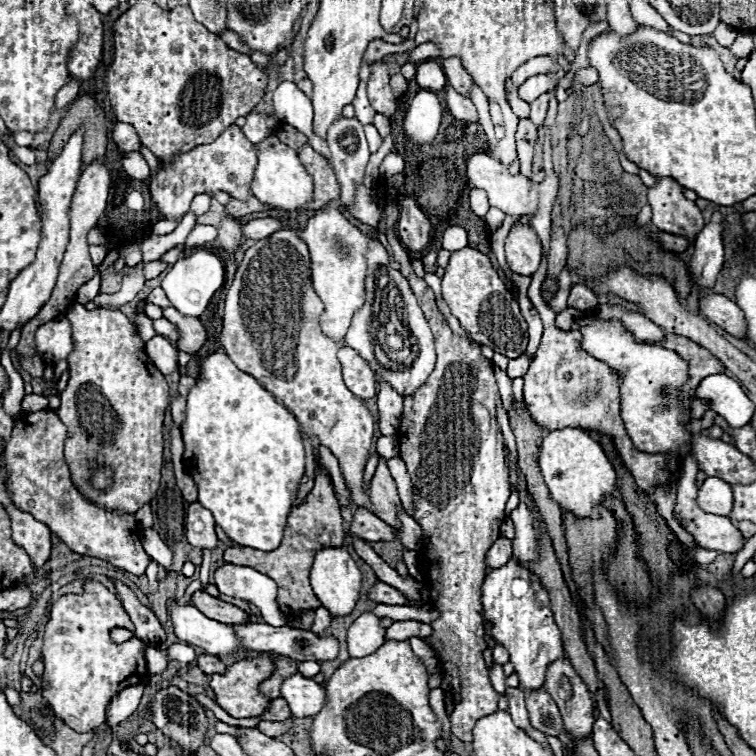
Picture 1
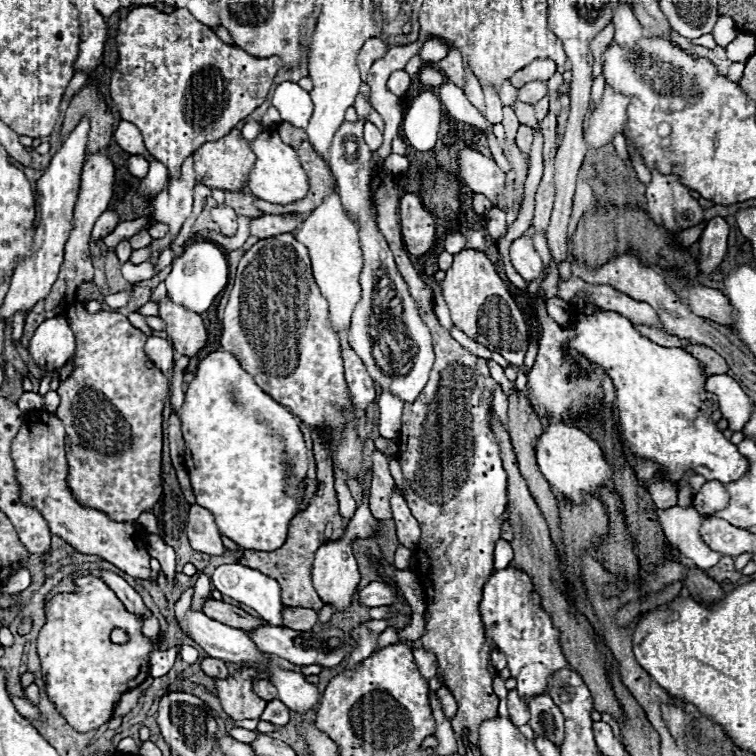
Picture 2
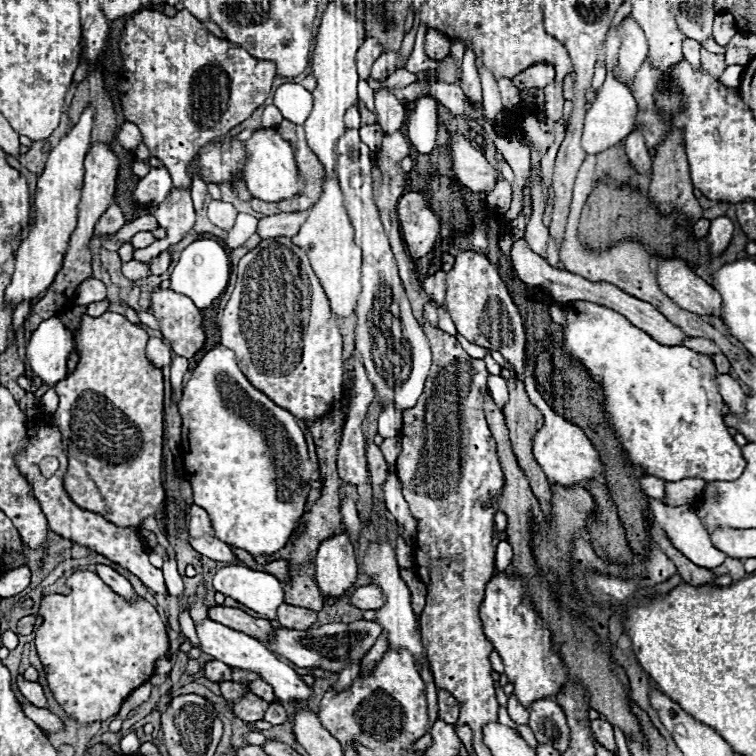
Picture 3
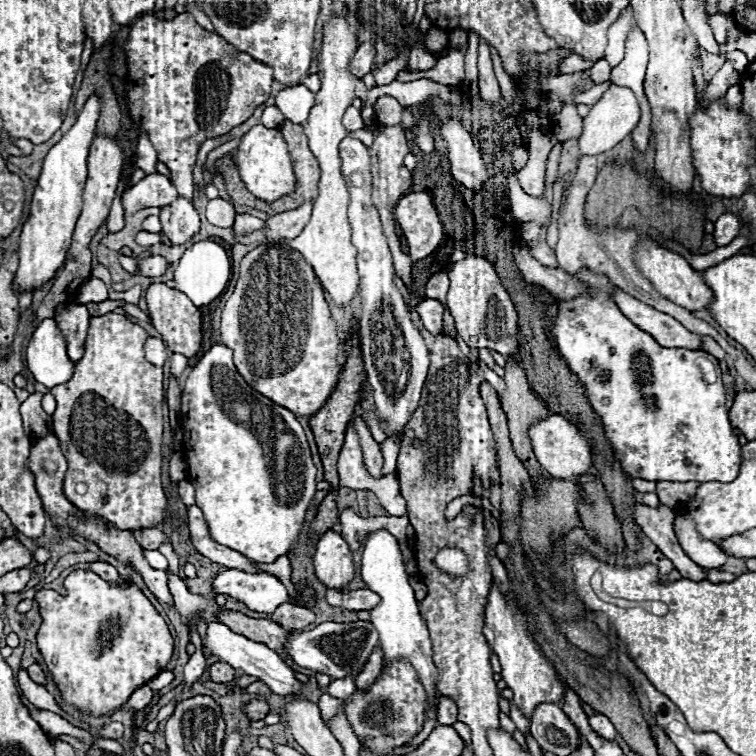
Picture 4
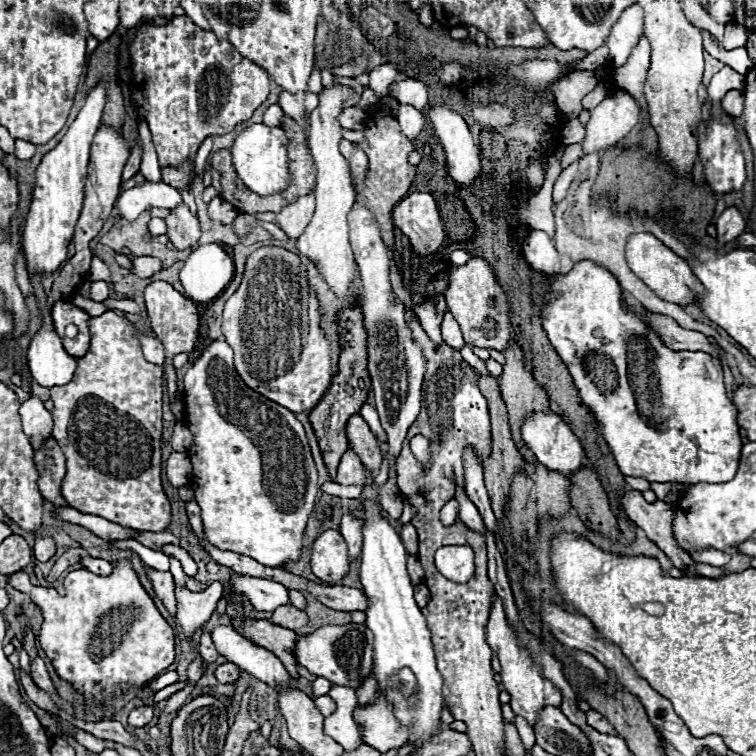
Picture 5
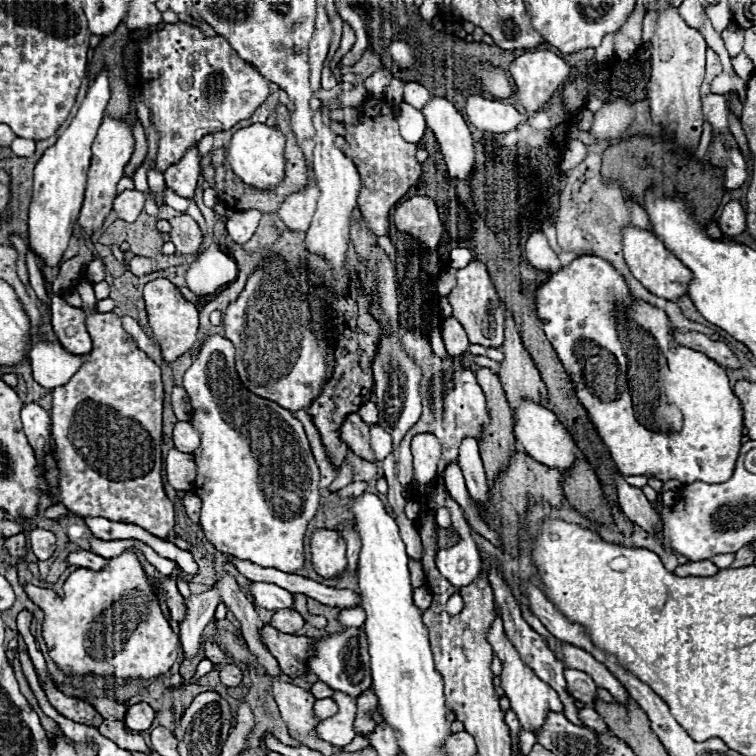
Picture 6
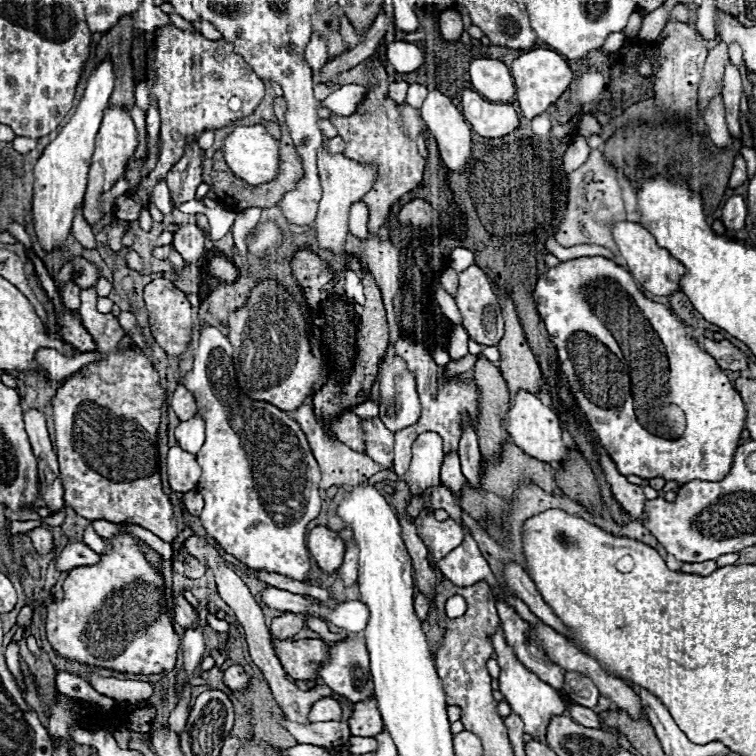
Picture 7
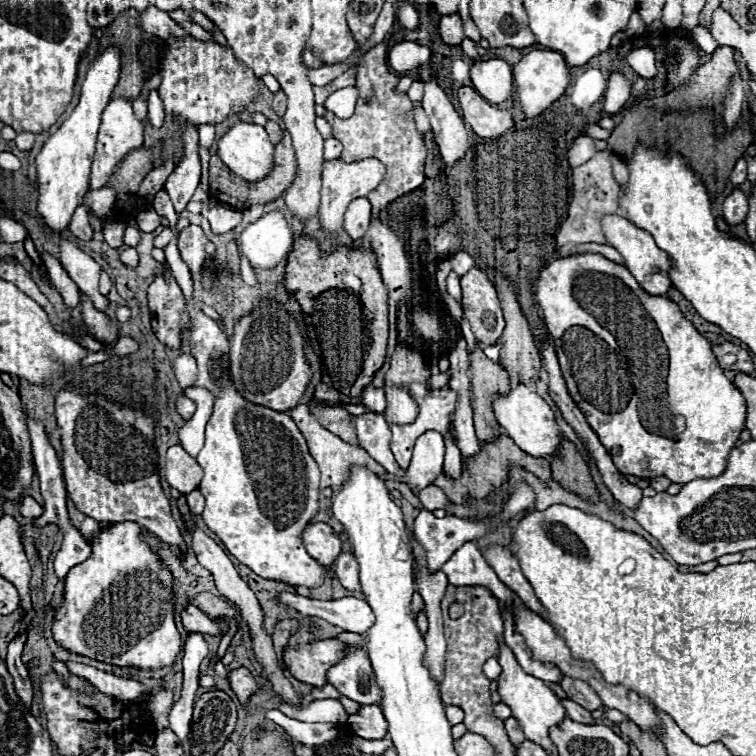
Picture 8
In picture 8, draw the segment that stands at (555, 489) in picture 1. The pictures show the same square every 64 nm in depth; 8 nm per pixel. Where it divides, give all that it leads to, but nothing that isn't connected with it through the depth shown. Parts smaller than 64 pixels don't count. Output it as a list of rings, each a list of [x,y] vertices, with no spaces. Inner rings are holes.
[[[516,384],[508,390],[506,396],[496,396],[494,398],[494,414],[498,424],[502,426],[502,430],[506,430],[506,434],[530,456],[536,458],[548,458],[554,454],[554,450],[558,448],[560,442],[560,430],[556,426],[554,420],[554,412],[550,410],[550,406],[534,392],[530,392],[524,384]]]

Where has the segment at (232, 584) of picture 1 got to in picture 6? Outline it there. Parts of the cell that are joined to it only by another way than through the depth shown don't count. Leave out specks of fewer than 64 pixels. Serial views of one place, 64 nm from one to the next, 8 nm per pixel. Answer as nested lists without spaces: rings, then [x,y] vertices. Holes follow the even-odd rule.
[[[254,582],[252,596],[254,596],[258,608],[266,608],[266,610],[294,608],[294,594],[288,590],[282,590],[280,586],[274,586],[274,584]]]

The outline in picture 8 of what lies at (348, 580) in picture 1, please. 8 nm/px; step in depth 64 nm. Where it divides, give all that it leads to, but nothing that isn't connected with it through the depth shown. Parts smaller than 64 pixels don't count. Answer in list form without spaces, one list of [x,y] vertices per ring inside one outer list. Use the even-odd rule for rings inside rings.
[[[316,522],[316,524],[308,524],[304,528],[302,544],[312,558],[322,562],[324,566],[330,566],[338,558],[338,554],[340,554],[338,550],[340,550],[342,542],[336,536],[336,532],[332,530],[332,526],[328,526],[324,522]]]

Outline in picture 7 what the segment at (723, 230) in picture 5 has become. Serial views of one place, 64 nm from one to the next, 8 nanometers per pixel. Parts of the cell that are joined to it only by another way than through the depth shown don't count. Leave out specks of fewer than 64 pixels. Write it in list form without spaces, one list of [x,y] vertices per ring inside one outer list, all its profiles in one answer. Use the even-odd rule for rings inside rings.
[[[730,196],[722,208],[722,222],[728,230],[740,230],[744,228],[744,218],[748,214],[746,202],[742,196]]]

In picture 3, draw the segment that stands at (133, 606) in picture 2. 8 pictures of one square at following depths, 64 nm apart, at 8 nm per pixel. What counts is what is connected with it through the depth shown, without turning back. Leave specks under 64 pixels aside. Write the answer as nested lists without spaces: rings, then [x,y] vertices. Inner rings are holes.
[[[96,564],[96,574],[98,574],[114,592],[122,594],[122,598],[132,600],[132,598],[136,596],[136,592],[132,590],[132,584],[130,584],[124,576],[120,576],[114,568],[104,566],[104,564]]]

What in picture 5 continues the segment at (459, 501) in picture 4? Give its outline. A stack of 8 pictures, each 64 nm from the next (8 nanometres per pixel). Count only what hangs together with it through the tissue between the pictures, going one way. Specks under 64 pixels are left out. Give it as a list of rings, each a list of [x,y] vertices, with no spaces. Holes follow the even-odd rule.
[[[450,500],[450,502],[440,510],[440,522],[442,522],[444,526],[448,526],[448,524],[452,526],[456,514],[458,514],[458,502],[456,502],[456,500]]]

